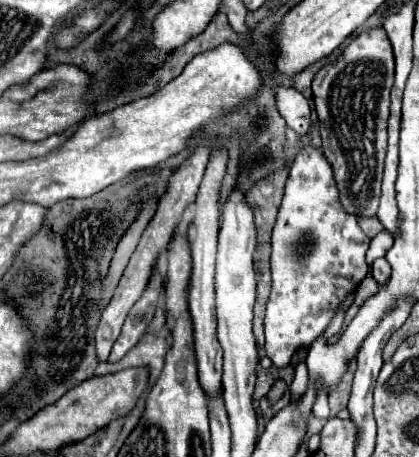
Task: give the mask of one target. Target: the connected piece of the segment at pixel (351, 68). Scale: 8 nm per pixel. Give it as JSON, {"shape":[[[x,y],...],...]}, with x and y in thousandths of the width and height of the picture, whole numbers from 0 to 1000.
{"shape":[[[883,63],[859,72],[816,112],[816,120],[797,138],[773,142],[745,177],[773,339],[797,370],[811,444],[821,444],[821,457],[840,470],[883,475],[902,462],[936,182],[940,125],[916,63]]]}

